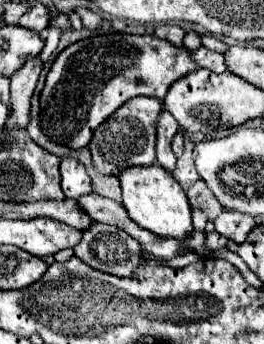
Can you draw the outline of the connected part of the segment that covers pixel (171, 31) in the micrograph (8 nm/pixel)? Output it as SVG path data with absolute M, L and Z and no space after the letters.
M166 26L166 30L164 30L166 34L162 36L164 40L168 40L170 44L176 44L176 46L182 46L182 38L184 38L184 30L182 28L178 28L178 26Z

